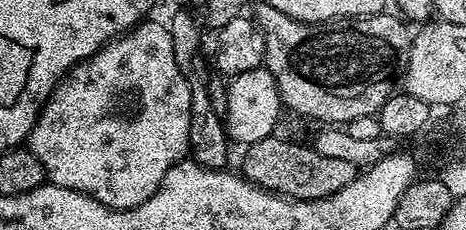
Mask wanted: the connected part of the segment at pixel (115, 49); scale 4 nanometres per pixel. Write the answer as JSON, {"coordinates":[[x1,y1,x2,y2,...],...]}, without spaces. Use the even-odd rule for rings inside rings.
{"coordinates":[[147,19,131,28,129,32,119,36,118,39,103,44,98,52,92,54,87,60,83,60,81,64,75,64,66,73,66,77,54,87,54,93,46,99,46,104,38,115,36,126,32,126,30,131,28,147,31,154,40,162,40,166,44,166,46,179,51,184,64,186,68,190,84,192,88,196,93,196,104,206,119,210,135,208,148,202,148,198,152,198,152,194,156,194,164,174,168,174,170,167,177,164,190,151,190,87,180,66,176,66,176,54,172,50,169,28,157,25,156,22]]}

